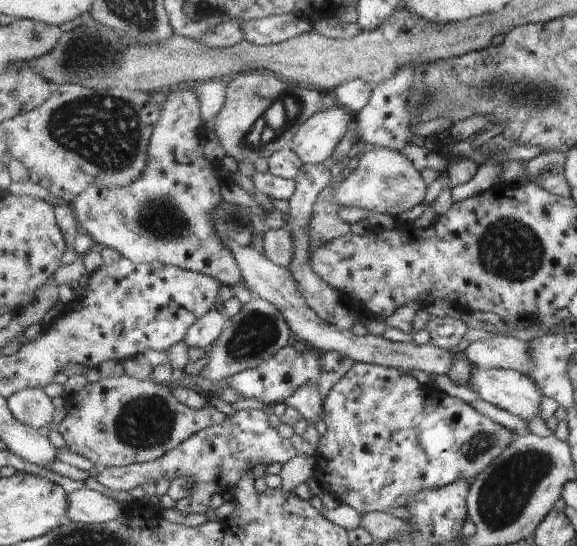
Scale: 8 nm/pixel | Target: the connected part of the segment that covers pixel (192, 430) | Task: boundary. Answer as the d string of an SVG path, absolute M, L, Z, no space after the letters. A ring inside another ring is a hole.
M127 375L117 378L102 378L101 382L87 384L78 393L69 395L64 400L67 410L65 418L58 424L65 448L80 454L91 461L99 470L115 467L126 467L157 460L170 450L195 436L200 430L208 429L227 422L227 415L213 406L194 409L179 402L172 392L171 386L156 383L152 379L137 380Z

